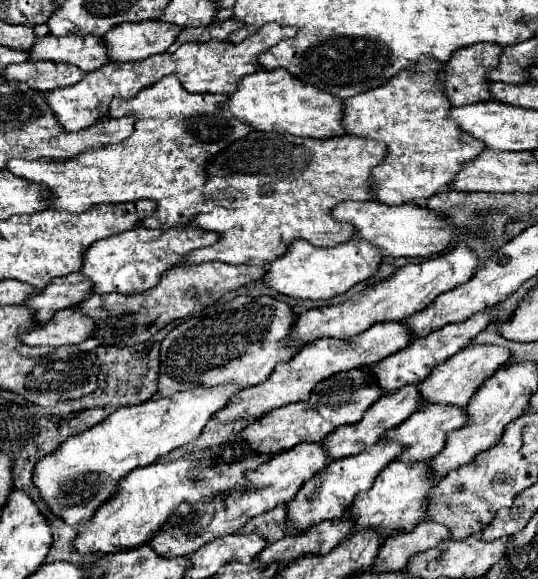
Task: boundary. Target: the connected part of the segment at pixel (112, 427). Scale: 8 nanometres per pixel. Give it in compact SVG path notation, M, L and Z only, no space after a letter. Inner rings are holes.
M225 382L221 386L177 392L171 398L157 398L137 406L119 408L91 430L63 442L57 454L43 458L43 462L35 466L33 482L41 490L41 496L47 500L53 514L61 516L69 524L89 520L95 510L113 496L125 474L139 466L153 464L173 448L193 442L209 418L221 412L237 392L237 384Z

